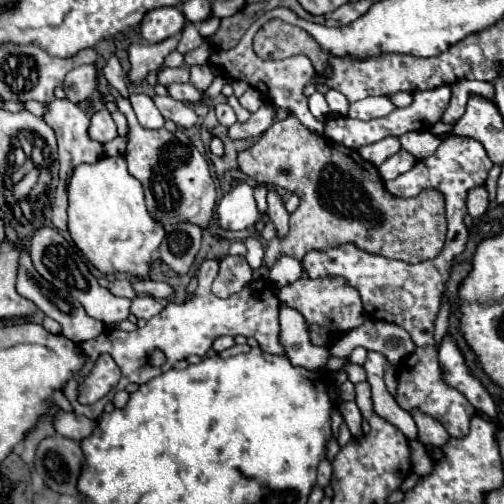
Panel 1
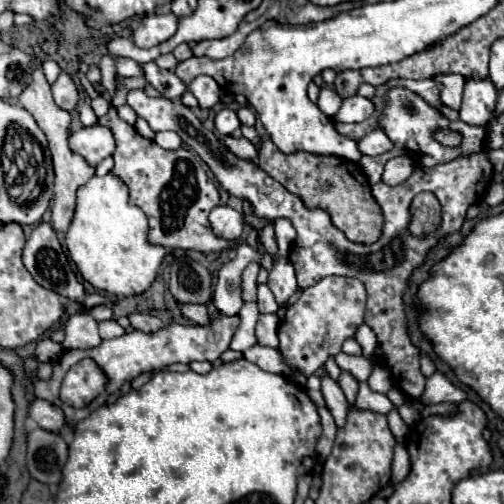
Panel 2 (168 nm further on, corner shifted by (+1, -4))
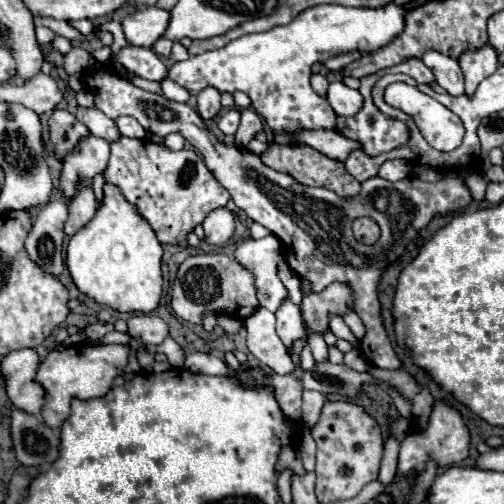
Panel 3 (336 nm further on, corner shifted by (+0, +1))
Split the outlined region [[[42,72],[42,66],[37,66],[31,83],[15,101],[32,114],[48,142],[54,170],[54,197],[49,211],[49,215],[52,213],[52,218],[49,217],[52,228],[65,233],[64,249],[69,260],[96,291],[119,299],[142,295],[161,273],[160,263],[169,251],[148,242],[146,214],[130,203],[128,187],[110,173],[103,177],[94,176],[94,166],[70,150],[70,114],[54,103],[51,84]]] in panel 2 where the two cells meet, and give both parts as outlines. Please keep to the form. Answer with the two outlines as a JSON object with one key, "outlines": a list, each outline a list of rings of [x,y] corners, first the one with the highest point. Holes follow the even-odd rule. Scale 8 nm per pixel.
{"outlines":[[[[37,66],[35,72],[32,73],[31,83],[22,90],[22,93],[15,101],[32,114],[38,126],[42,129],[44,136],[46,136],[51,153],[50,161],[53,163],[54,170],[54,197],[49,211],[49,215],[52,213],[52,218],[49,217],[49,221],[56,232],[64,232],[66,234],[76,211],[78,188],[92,179],[95,175],[95,168],[88,165],[82,156],[70,150],[68,132],[71,125],[70,114],[54,103],[51,84],[49,84],[42,72],[42,66]]],[[[108,173],[103,177],[93,176],[85,185],[78,188],[77,204],[74,217],[65,234],[64,249],[83,279],[104,294],[121,299],[132,295],[142,295],[155,282],[161,273],[160,263],[164,255],[169,255],[166,248],[151,245],[148,242],[149,223],[146,214],[129,200],[129,189],[115,175]]]]}

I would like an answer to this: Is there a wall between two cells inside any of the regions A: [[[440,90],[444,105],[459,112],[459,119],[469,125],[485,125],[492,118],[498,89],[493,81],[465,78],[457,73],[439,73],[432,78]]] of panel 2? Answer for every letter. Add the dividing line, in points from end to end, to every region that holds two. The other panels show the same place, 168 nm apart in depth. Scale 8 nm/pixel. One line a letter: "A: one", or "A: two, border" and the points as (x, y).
A: two, border (466, 78), (463, 84), (459, 111)

